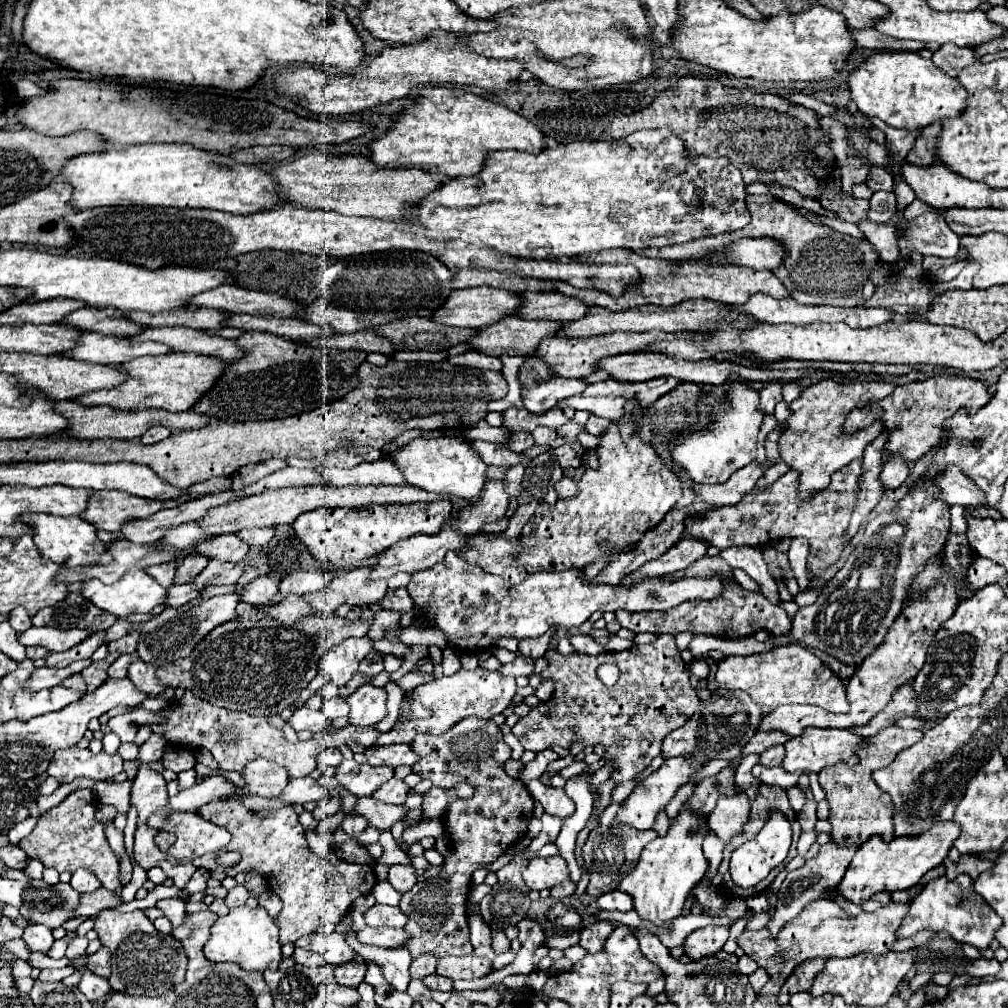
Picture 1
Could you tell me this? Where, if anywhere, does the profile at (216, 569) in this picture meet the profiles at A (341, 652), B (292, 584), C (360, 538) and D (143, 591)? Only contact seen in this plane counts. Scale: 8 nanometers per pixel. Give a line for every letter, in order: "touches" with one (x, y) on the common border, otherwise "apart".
A: apart
B: apart
C: apart
D: apart

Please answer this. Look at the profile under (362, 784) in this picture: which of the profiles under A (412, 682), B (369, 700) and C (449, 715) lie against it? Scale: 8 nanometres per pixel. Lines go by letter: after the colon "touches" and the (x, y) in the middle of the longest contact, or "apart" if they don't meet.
A: apart
B: apart
C: apart

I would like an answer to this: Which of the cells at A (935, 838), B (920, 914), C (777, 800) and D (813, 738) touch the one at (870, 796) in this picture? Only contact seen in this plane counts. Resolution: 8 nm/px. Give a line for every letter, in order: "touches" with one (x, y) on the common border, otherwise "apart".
A: touches (879, 836)
B: apart
C: apart
D: touches (834, 764)

